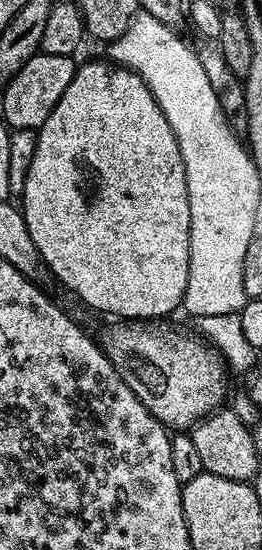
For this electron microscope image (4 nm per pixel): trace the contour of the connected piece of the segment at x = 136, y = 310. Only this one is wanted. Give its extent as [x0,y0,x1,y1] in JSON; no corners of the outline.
[20,60,190,322]

